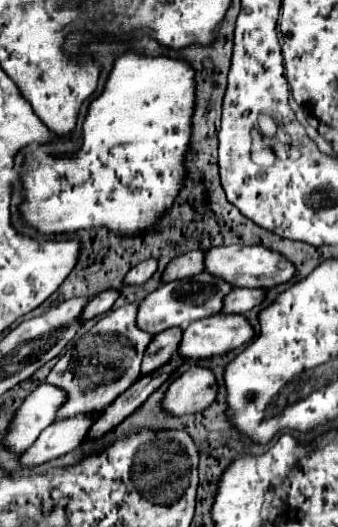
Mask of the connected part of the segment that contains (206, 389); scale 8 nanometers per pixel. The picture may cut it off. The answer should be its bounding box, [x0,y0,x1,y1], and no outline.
[163,366,217,416]

